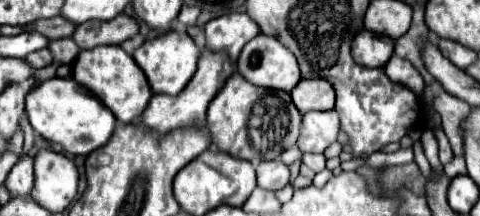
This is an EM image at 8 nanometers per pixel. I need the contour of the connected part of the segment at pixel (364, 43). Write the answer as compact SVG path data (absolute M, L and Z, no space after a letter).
M362 29L352 41L352 57L364 67L384 67L394 53L394 39Z

